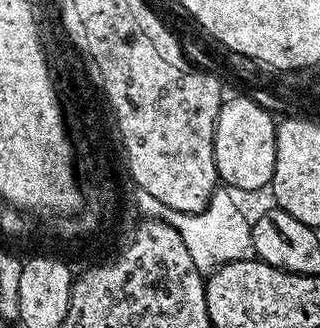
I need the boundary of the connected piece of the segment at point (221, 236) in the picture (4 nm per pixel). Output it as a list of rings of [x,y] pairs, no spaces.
[[[217,189],[209,201],[209,205],[203,210],[190,215],[181,213],[177,209],[169,209],[161,205],[161,201],[147,199],[148,216],[156,219],[164,219],[177,233],[181,233],[181,241],[185,241],[185,249],[189,249],[189,257],[193,257],[193,265],[204,273],[210,273],[222,263],[241,261],[252,254],[251,224],[252,220],[235,204],[236,196],[227,189]]]

